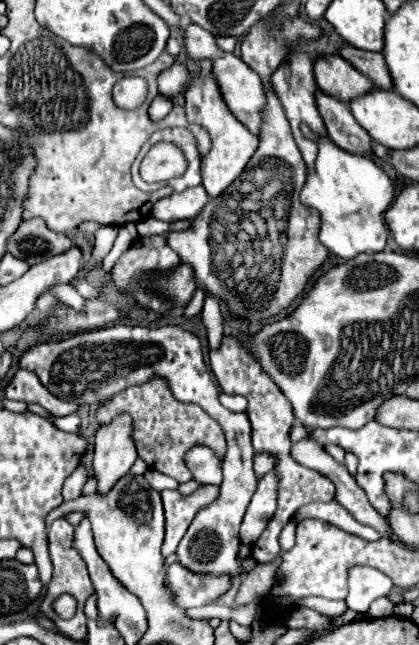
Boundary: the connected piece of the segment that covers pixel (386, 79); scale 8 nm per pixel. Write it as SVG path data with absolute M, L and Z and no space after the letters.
M341 45L339 55L343 59L347 59L357 71L367 75L375 83L375 87L381 87L381 89L393 87L391 75L389 75L389 71L385 71L385 59L381 53L371 53L371 51L355 49L351 45Z

